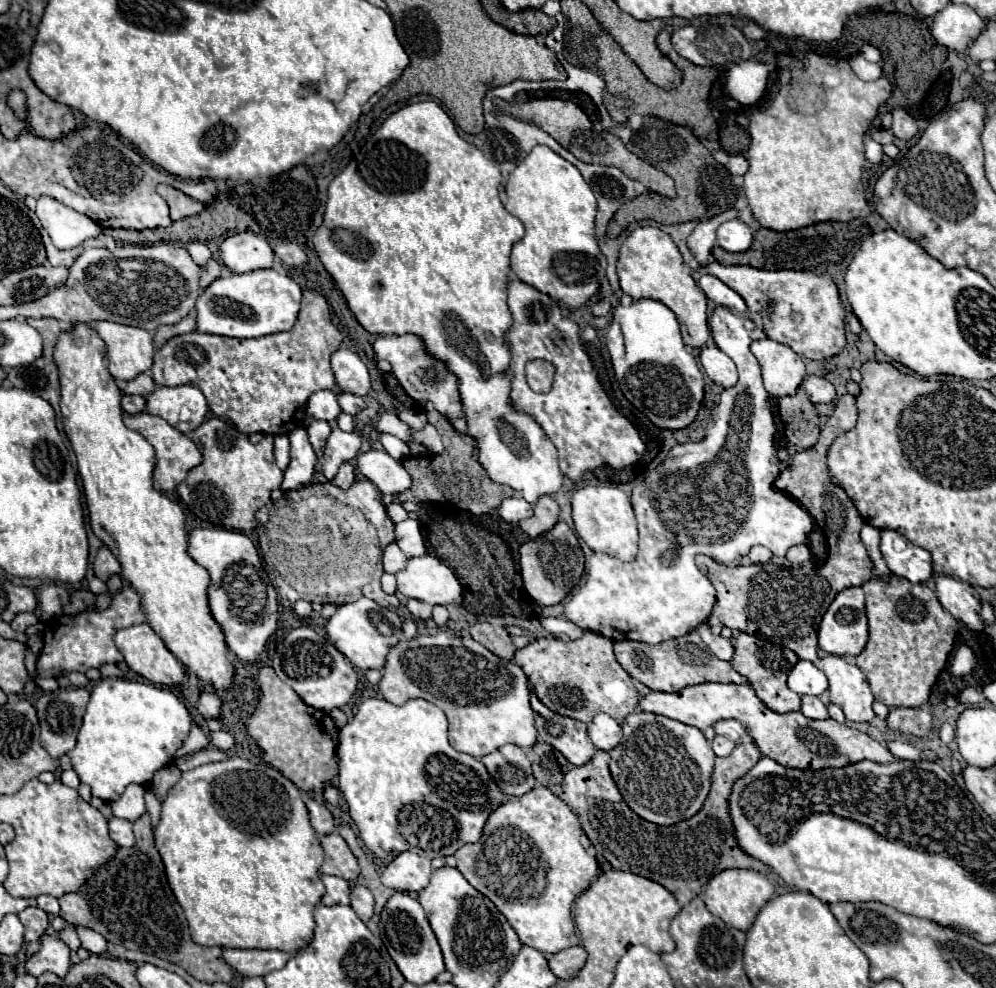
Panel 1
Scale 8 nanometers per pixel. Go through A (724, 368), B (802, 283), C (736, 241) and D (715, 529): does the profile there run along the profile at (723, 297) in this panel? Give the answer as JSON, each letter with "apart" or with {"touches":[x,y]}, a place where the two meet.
{"A":"apart","B":{"touches":[729,287]},"C":"apart","D":{"touches":[731,310]}}

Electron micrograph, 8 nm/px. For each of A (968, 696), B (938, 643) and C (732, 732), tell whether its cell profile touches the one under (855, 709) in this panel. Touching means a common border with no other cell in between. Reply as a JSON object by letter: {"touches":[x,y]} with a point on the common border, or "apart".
{"A":"apart","B":{"touches":[866,678]},"C":"apart"}

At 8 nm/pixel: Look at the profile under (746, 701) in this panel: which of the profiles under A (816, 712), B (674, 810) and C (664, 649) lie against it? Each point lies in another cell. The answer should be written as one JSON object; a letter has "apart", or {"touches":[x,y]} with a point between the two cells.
{"A":{"touches":[812,717]},"B":{"touches":[672,718]},"C":{"touches":[698,683]}}

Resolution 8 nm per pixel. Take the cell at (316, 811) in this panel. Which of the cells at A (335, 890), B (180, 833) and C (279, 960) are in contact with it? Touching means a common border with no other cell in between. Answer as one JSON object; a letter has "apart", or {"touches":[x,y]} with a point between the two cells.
{"A":"apart","B":{"touches":[309,816]},"C":"apart"}

